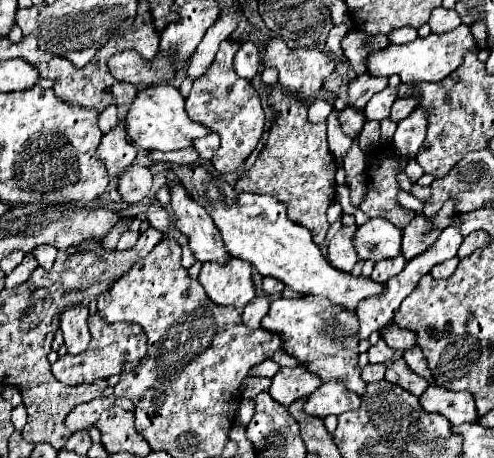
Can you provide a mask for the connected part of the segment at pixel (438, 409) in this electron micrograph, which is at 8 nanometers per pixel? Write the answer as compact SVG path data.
M429 385L427 391L419 397L419 403L423 411L439 413L445 419L449 419L451 425L477 421L477 409L475 409L473 395L469 395L467 391L453 393L453 391L445 391L441 387Z

